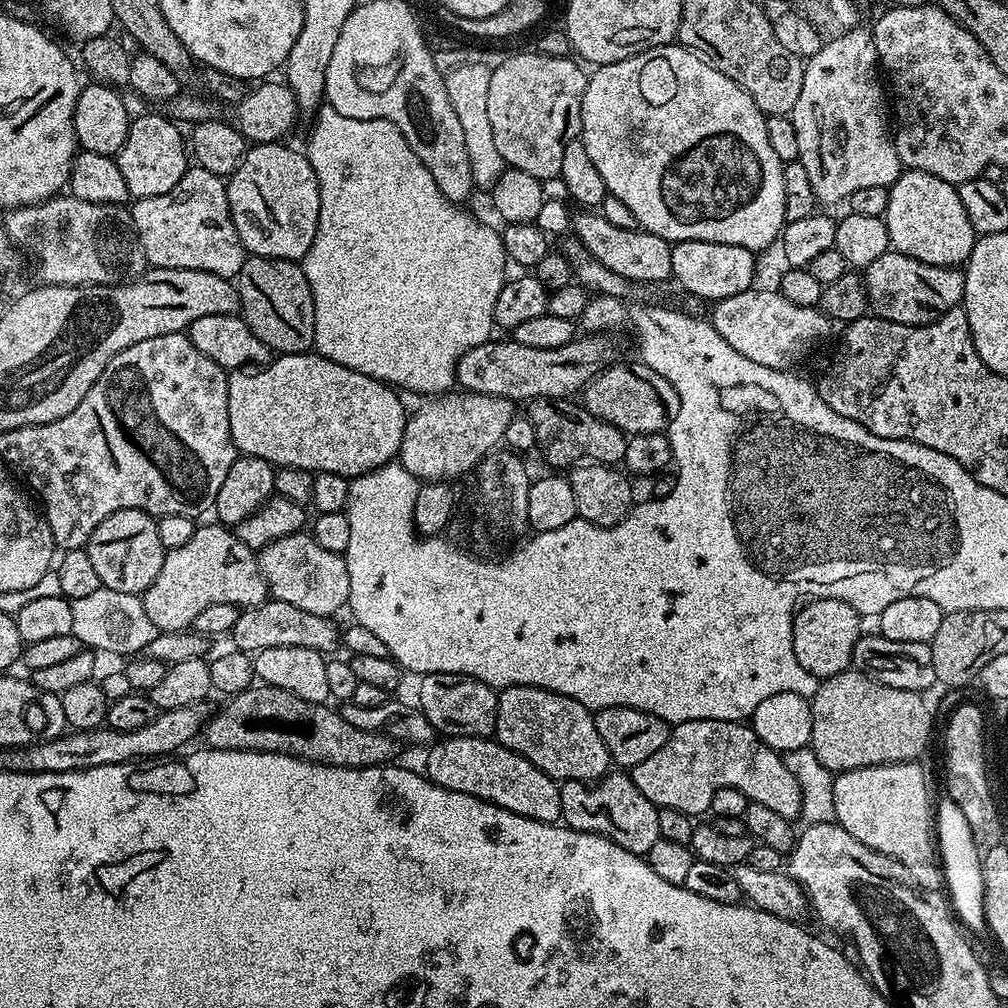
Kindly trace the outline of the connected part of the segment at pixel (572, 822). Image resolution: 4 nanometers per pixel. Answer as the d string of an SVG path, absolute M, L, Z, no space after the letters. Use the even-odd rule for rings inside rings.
M620 770L609 771L595 782L566 780L560 784L562 820L567 827L579 832L593 832L607 836L618 846L637 854L646 854L654 842L660 840L658 814L660 808L653 805L642 791L638 790L631 775Z

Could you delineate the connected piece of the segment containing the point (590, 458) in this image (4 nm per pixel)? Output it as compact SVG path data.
M545 398L534 400L527 405L526 415L534 426L536 435L536 448L544 455L544 460L548 464L553 464L553 469L568 470L581 462L595 462L597 464L619 465L626 454L628 436L622 430L618 430L610 422L602 422L594 414L590 414L579 403L568 398Z

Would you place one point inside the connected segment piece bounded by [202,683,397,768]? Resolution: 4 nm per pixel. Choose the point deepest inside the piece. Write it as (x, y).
(262, 718)

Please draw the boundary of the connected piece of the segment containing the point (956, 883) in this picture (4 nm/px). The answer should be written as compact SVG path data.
M947 796L941 797L941 801L940 799L937 801L934 810L934 831L936 833L937 855L944 868L945 889L953 913L967 931L985 931L987 920L985 918L985 882L982 878L980 864L982 856L974 848L972 832L967 819L956 802Z

